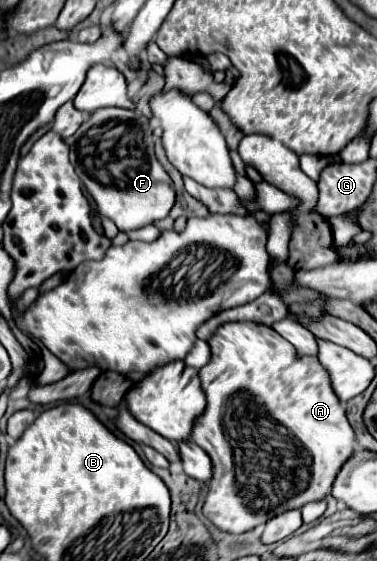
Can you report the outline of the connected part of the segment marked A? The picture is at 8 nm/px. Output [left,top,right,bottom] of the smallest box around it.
[192,321,356,533]

